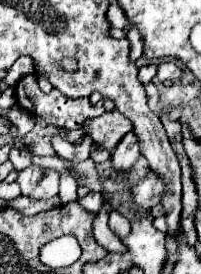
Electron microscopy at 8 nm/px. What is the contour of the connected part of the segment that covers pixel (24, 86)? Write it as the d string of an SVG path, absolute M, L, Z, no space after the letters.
M26 75L18 81L16 99L18 105L28 113L40 115L46 123L64 129L78 129L84 123L84 119L92 119L103 113L103 107L92 105L86 97L68 99L58 89L42 93L34 75Z

